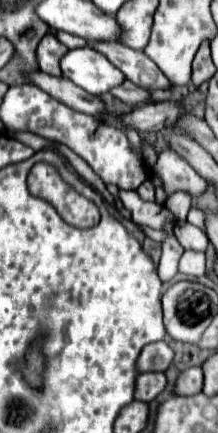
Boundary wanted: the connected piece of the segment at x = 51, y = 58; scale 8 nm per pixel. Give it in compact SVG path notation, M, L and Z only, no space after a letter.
M46 34L38 44L38 64L40 70L50 76L62 76L60 60L68 48L56 38L56 34Z

